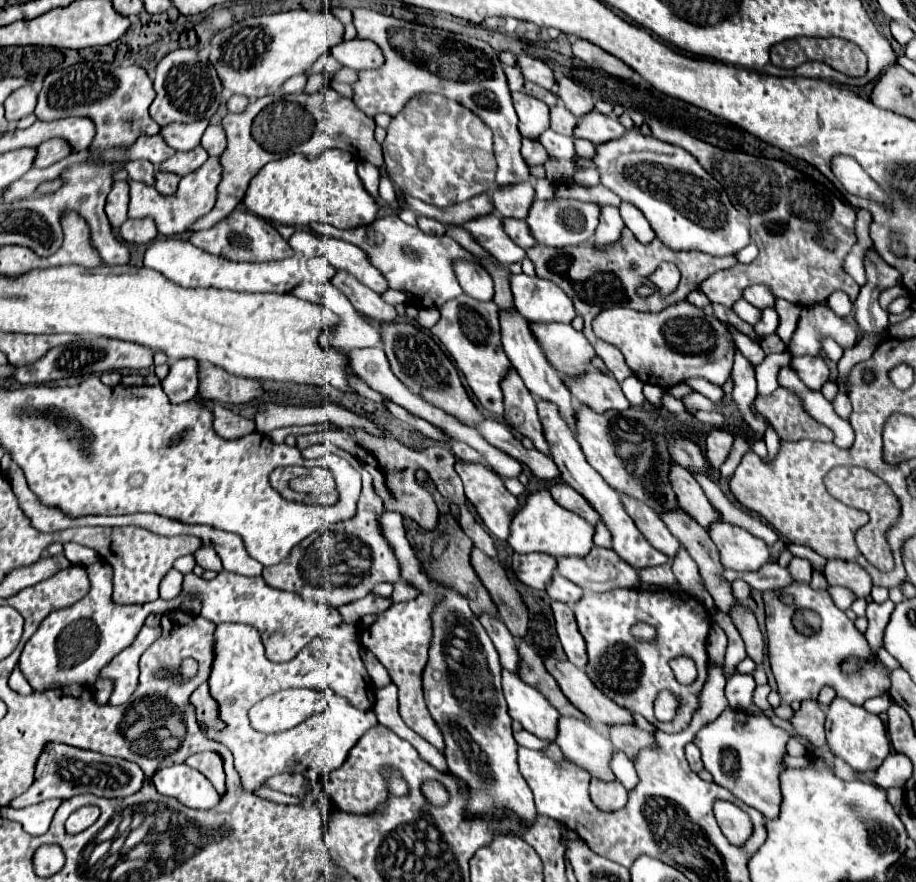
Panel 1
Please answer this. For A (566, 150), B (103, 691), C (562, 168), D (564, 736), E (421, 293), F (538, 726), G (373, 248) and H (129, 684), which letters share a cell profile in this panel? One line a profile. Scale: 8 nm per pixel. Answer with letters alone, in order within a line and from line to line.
A
B
C
D
E G
F
H

